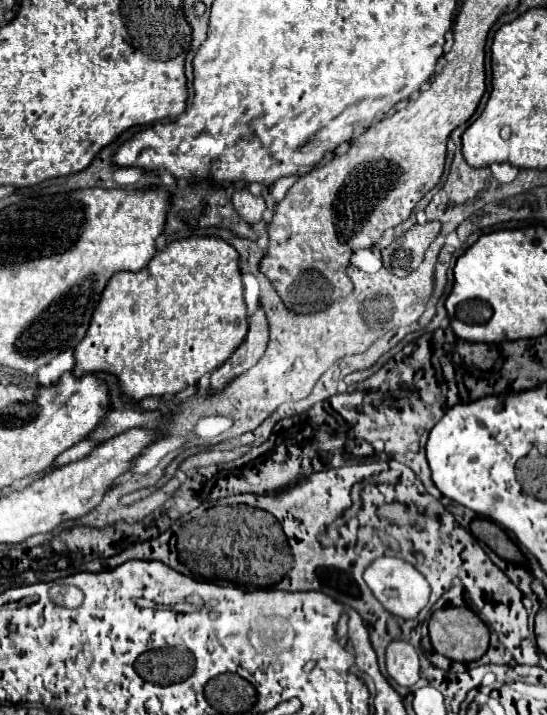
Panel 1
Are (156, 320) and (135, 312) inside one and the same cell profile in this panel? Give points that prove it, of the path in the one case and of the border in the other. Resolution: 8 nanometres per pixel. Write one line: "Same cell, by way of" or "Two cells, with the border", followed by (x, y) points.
Same cell, by way of (152, 330)

